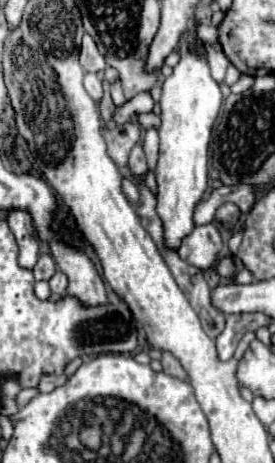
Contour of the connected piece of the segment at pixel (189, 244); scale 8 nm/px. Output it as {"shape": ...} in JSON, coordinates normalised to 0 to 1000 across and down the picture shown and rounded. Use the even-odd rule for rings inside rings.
{"shape":[[[778,482],[713,490],[684,512],[669,512],[647,551],[727,585],[756,585],[785,572],[793,546],[807,538],[807,512]]]}

